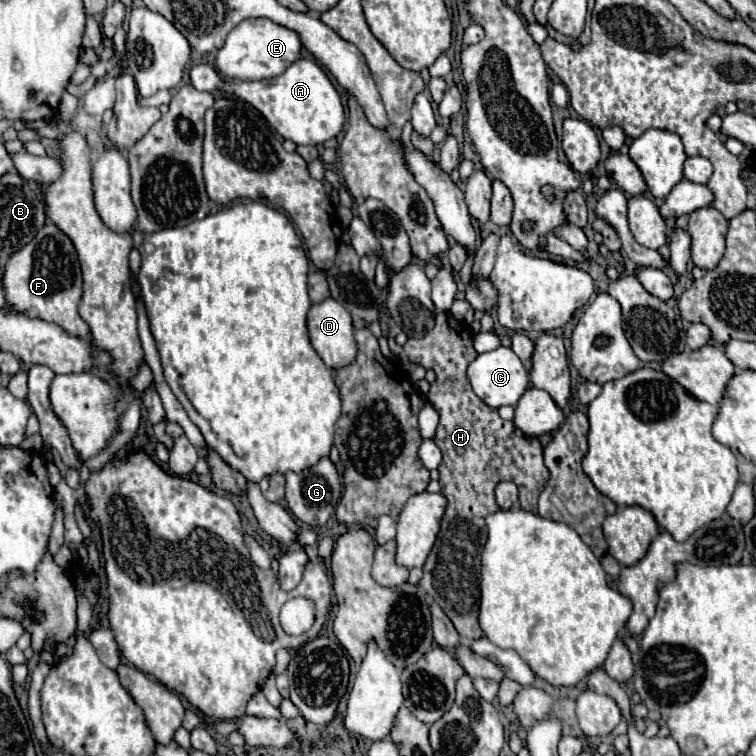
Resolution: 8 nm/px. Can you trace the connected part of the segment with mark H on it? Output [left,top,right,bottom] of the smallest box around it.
[403,312,549,640]

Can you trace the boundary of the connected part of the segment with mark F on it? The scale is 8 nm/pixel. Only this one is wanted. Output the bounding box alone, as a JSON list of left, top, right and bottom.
[3,222,89,338]

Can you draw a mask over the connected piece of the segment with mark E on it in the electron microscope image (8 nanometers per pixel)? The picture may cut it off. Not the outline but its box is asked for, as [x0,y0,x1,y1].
[217,18,301,80]

